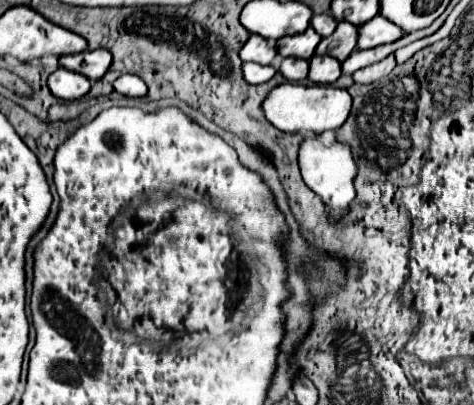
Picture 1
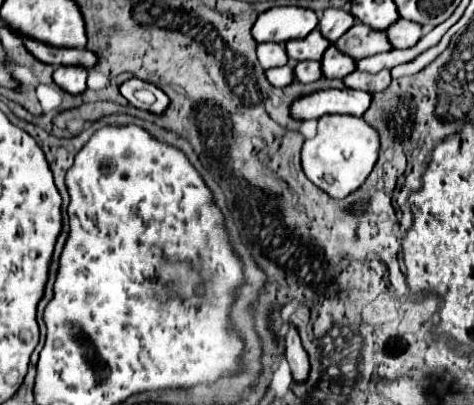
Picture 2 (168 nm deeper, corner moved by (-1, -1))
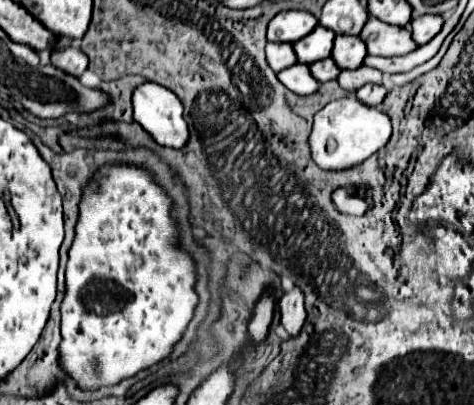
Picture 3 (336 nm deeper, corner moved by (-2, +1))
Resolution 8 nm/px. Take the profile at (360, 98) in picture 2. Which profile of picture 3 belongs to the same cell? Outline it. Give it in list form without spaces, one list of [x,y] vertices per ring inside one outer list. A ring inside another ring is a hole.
[[[367,83],[365,87],[361,87],[357,91],[357,97],[363,103],[367,103],[367,105],[379,105],[379,103],[383,103],[385,95],[387,95],[387,87],[385,85],[373,85],[373,83]]]

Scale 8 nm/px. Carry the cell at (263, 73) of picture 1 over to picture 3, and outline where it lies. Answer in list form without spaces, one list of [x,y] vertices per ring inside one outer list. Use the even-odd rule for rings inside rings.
[[[295,63],[295,67],[287,67],[285,71],[281,71],[279,81],[293,93],[297,95],[313,95],[319,89],[319,81],[311,75],[309,67],[303,63]]]

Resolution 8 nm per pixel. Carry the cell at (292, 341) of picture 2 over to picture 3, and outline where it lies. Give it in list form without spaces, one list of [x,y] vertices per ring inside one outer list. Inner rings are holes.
[[[295,285],[291,291],[285,291],[279,299],[279,323],[285,327],[289,335],[297,335],[303,327],[303,321],[307,317],[305,305],[303,305],[303,291]]]

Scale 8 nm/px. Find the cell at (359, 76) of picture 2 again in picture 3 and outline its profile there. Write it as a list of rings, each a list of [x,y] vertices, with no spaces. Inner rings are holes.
[[[361,65],[357,69],[345,69],[345,71],[341,71],[341,75],[339,75],[337,81],[339,81],[339,85],[345,91],[355,93],[365,83],[381,83],[381,71],[373,69],[373,67],[367,67],[367,65]]]

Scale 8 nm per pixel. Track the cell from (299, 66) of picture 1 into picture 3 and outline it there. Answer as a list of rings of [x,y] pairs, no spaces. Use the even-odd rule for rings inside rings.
[[[327,57],[327,59],[321,59],[321,61],[317,61],[317,63],[311,63],[309,69],[311,69],[311,73],[315,75],[315,79],[321,81],[321,83],[331,81],[331,79],[337,79],[339,73],[341,73],[341,69],[339,69],[337,63],[333,61],[333,57]]]

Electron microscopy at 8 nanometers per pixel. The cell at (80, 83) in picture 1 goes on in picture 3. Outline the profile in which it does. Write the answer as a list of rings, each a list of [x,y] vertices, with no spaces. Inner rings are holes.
[[[57,39],[57,45],[51,49],[51,65],[55,67],[61,67],[61,71],[69,71],[69,75],[75,75],[75,77],[81,77],[81,73],[87,69],[87,55],[77,49],[77,47],[71,47],[71,45],[59,45],[59,39]]]

